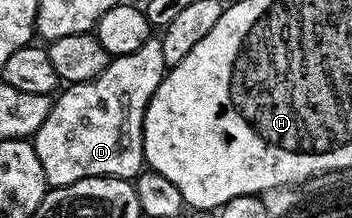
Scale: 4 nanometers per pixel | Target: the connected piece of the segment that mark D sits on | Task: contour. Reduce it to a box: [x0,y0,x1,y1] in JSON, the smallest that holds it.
[32,35,167,186]

